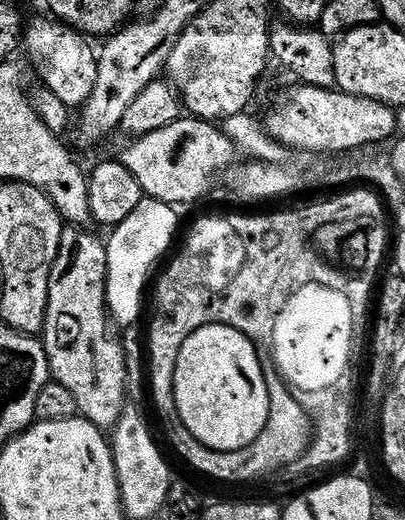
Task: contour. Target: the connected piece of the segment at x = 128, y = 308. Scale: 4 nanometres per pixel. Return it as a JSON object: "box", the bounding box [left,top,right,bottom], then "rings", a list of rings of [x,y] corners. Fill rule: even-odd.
{"box":[105,198,177,325],"rings":[[[142,198],[139,206],[123,218],[123,222],[112,229],[107,236],[105,249],[107,250],[107,280],[105,282],[105,304],[109,307],[109,314],[114,325],[133,324],[141,316],[141,299],[145,296],[145,283],[154,275],[153,267],[162,263],[161,255],[174,247],[173,239],[177,236],[177,212],[172,204],[164,204],[162,200]]]}

